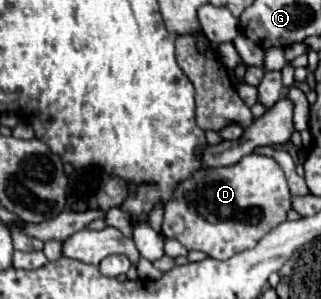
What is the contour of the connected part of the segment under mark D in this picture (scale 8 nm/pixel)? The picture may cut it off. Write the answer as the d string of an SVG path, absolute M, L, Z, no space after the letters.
M251 153L251 155L245 155L233 167L201 169L199 183L197 183L197 177L189 177L187 181L179 183L173 191L173 197L165 203L165 219L161 225L161 233L167 239L177 239L189 251L203 251L213 259L225 261L235 253L255 247L263 235L267 235L281 221L287 219L289 211L291 211L291 193L289 193L283 169L273 157Z

